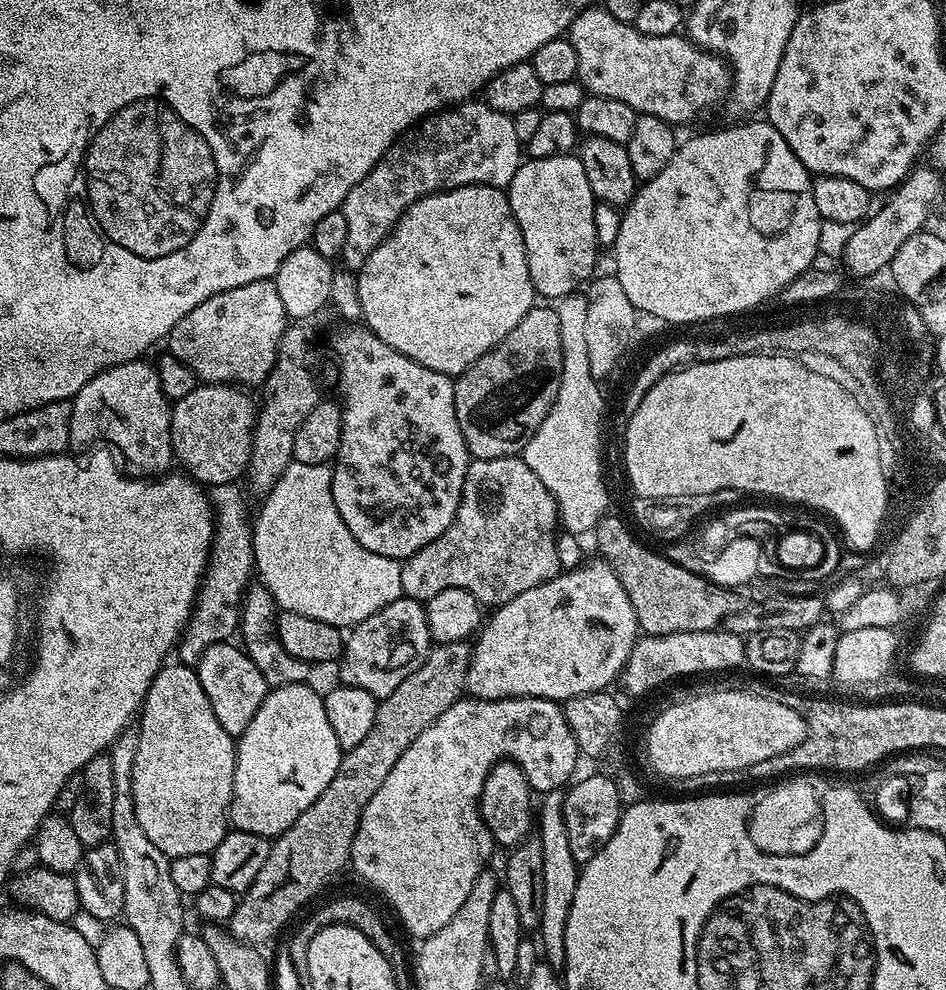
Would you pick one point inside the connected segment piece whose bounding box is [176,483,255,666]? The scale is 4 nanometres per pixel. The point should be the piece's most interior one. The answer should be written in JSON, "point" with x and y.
{"point":[215,617]}

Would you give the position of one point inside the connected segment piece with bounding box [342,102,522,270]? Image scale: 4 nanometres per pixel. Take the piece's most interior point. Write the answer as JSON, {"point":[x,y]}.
{"point":[479,145]}

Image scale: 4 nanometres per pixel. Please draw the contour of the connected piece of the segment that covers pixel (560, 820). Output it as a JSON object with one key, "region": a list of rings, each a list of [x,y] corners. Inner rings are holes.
{"region":[[[552,790],[549,793],[538,804],[538,835],[542,842],[542,922],[538,929],[538,944],[543,959],[552,968],[560,970],[566,954],[566,918],[570,918],[570,906],[574,906],[574,890],[578,890],[581,865],[576,863],[570,850],[570,834],[564,817],[564,792]]]}

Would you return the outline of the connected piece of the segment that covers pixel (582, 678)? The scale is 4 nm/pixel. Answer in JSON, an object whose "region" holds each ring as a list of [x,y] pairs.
{"region":[[[600,558],[593,564],[584,562],[578,568],[561,571],[554,579],[534,586],[534,590],[526,590],[526,594],[518,594],[518,598],[499,605],[493,612],[496,613],[489,620],[487,617],[472,644],[466,692],[477,700],[537,696],[563,702],[578,694],[605,691],[612,686],[608,684],[621,679],[638,641],[634,606],[630,606],[630,598],[622,582],[618,582],[618,574]]]}

